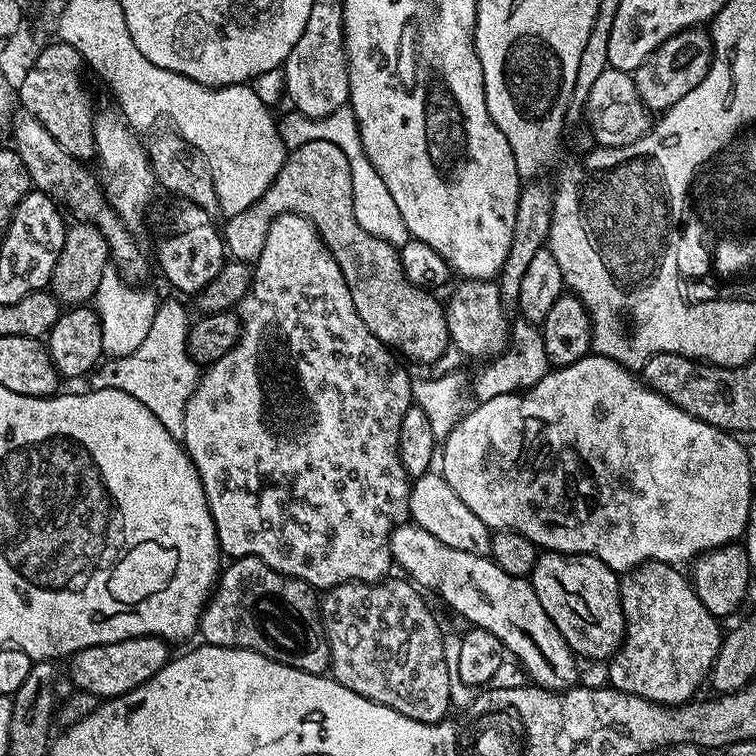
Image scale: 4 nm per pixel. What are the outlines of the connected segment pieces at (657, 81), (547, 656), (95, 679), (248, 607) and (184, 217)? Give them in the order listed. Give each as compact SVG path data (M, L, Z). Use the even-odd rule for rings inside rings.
M689 26L683 32L674 34L642 66L638 66L634 73L636 89L642 101L650 110L667 110L678 102L678 98L686 98L698 82L708 73L712 65L712 37L703 27Z
M405 522L396 525L392 529L390 538L390 550L397 569L401 568L403 575L411 583L421 589L429 588L437 592L458 615L464 620L469 620L469 625L490 630L498 642L502 642L505 653L520 667L524 669L525 677L537 688L548 688L552 692L563 692L565 688L577 687L580 672L576 669L578 657L572 648L562 638L558 626L548 619L546 610L542 610L542 602L538 602L538 594L534 590L531 579L506 574L494 561L491 555L479 556L478 554L466 554L466 550L454 550L454 546L446 546L446 542L438 542L434 534L422 530L422 526Z
M139 636L126 638L122 642L95 644L72 653L67 661L68 676L81 693L89 692L97 698L121 696L154 678L154 674L158 674L158 670L168 664L168 648L169 641L160 636Z
M241 556L229 564L232 565L229 568L227 565L221 571L214 585L214 591L204 606L204 613L200 615L199 639L205 644L223 648L245 648L279 664L315 676L325 675L329 671L332 659L328 639L324 633L324 622L320 618L318 596L313 588L298 578L287 576L266 566L266 562L253 556Z
M185 203L184 209L172 220L172 232L156 248L156 258L164 276L180 292L185 292L188 298L210 286L214 278L218 278L226 263L224 237L218 224L212 221L212 214L196 204Z

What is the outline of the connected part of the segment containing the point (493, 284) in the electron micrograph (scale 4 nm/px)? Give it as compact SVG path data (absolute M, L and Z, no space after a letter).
M461 279L459 283L452 297L446 300L446 322L451 347L457 348L464 356L490 358L505 347L510 331L509 317L504 317L506 306L500 297L500 285L495 279Z

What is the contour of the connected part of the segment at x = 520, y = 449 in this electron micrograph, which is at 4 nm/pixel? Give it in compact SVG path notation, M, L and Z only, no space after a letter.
M589 354L584 356L578 362L566 364L550 370L546 374L546 378L542 378L542 382L538 382L532 388L527 388L525 392L515 392L514 394L502 394L502 398L490 398L490 402L479 402L468 413L461 415L456 421L447 436L443 437L442 447L438 452L438 468L444 477L444 481L450 486L450 490L454 490L454 494L458 494L458 498L462 498L466 502L466 506L470 506L470 510L474 510L474 514L488 518L491 517L492 507L495 506L496 500L520 500L520 524L518 530L525 536L530 543L536 545L537 549L547 550L550 552L562 552L566 556L591 556L598 557L607 568L611 568L617 574L629 572L632 568L637 568L639 564L644 564L647 560L657 560L663 564L671 564L673 566L684 566L684 563L695 561L706 552L713 551L726 544L737 543L748 530L748 515L750 514L750 506L754 503L752 496L752 464L748 461L748 452L739 444L737 437L730 432L724 432L721 428L710 426L706 422L702 422L698 418L694 418L690 414L686 414L678 406L674 406L665 396L660 396L653 388L649 388L639 375L633 374L629 369L623 368L618 362L614 362L605 356Z

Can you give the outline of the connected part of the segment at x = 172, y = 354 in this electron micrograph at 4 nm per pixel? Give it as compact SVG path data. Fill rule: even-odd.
M172 298L157 305L150 331L133 354L109 357L98 364L88 382L96 389L116 389L130 394L144 406L176 439L185 432L185 404L196 389L200 377L199 365L188 354L188 329L192 320L183 304Z

